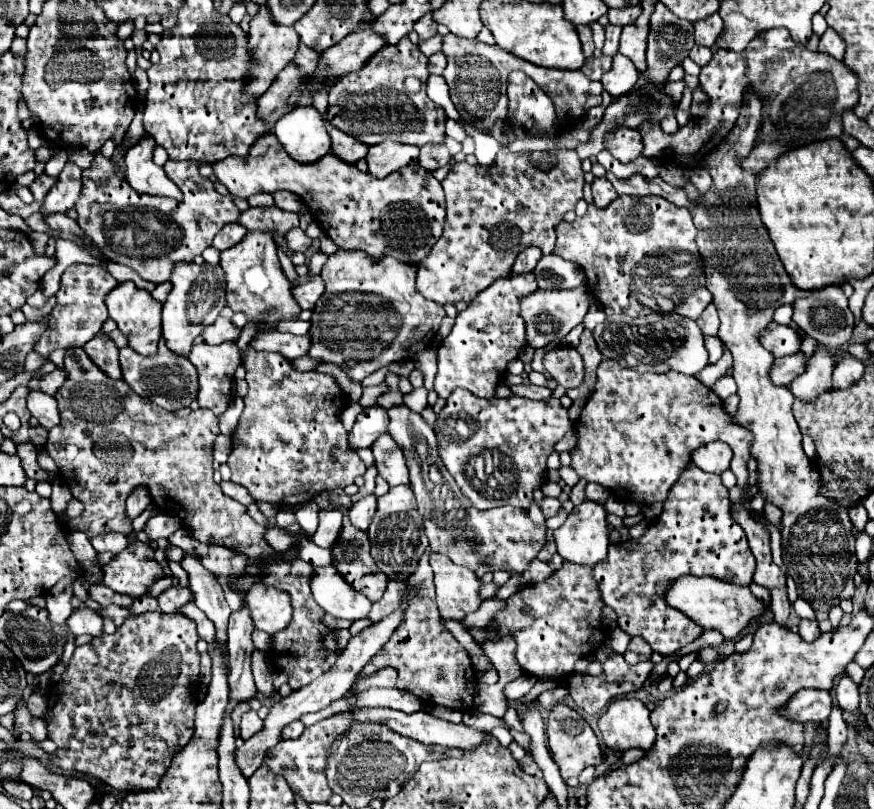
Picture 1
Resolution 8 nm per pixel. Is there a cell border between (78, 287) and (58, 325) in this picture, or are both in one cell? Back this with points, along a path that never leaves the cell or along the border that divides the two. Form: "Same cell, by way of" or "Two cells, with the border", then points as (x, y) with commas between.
Same cell, by way of (74, 317)

